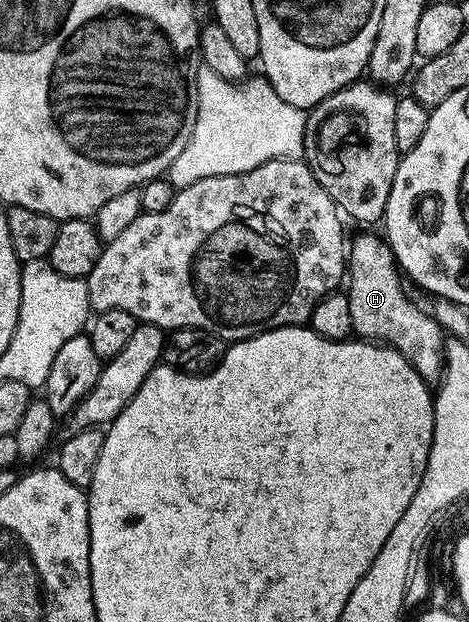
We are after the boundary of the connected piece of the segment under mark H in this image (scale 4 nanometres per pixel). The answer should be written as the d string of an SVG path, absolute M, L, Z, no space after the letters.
M379 233L376 234L358 235L353 242L351 239L346 250L346 270L350 275L346 282L346 293L350 304L350 320L353 331L361 339L375 340L377 343L397 350L416 369L418 376L422 376L424 381L429 384L435 383L444 373L446 335L427 309L419 310L408 299L408 294L404 291L403 284L400 283L402 274L396 265L396 258L392 255L392 250L388 247L387 241Z

